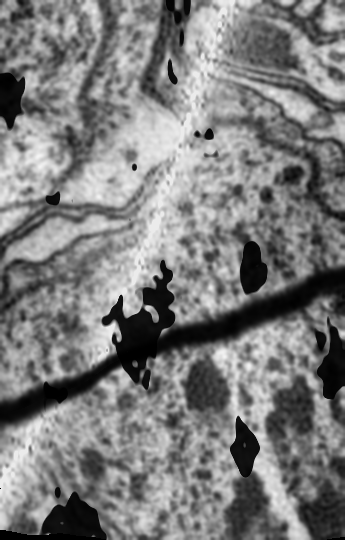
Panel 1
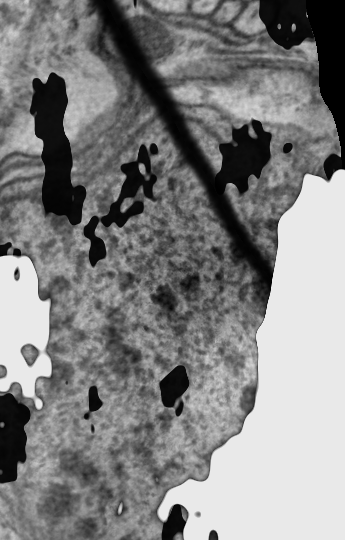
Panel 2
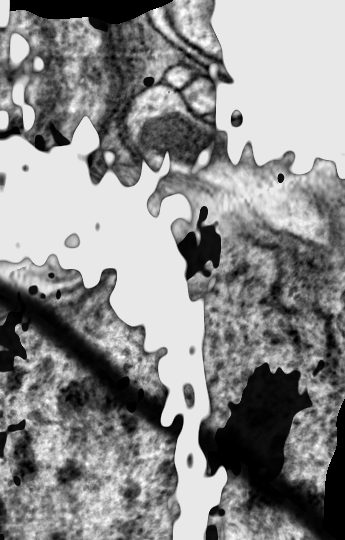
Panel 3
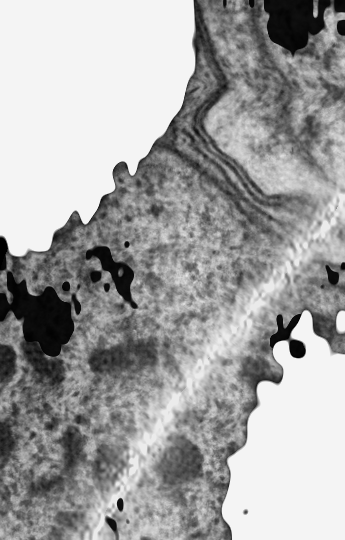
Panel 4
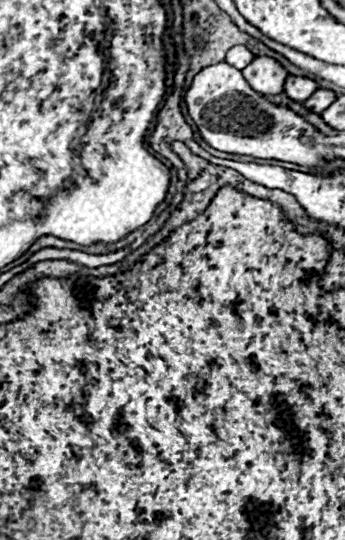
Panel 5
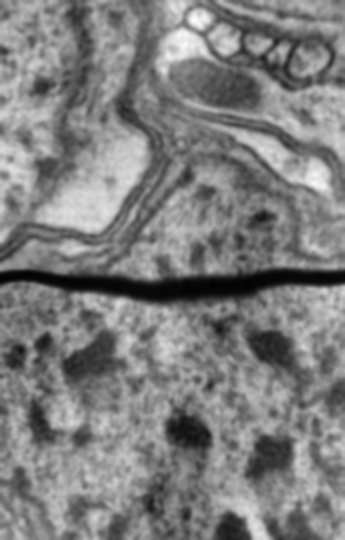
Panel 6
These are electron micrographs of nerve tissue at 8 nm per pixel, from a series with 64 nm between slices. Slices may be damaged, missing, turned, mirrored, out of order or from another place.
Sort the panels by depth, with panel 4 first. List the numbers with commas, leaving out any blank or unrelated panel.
4, 1, 6, 3, 5, 2

